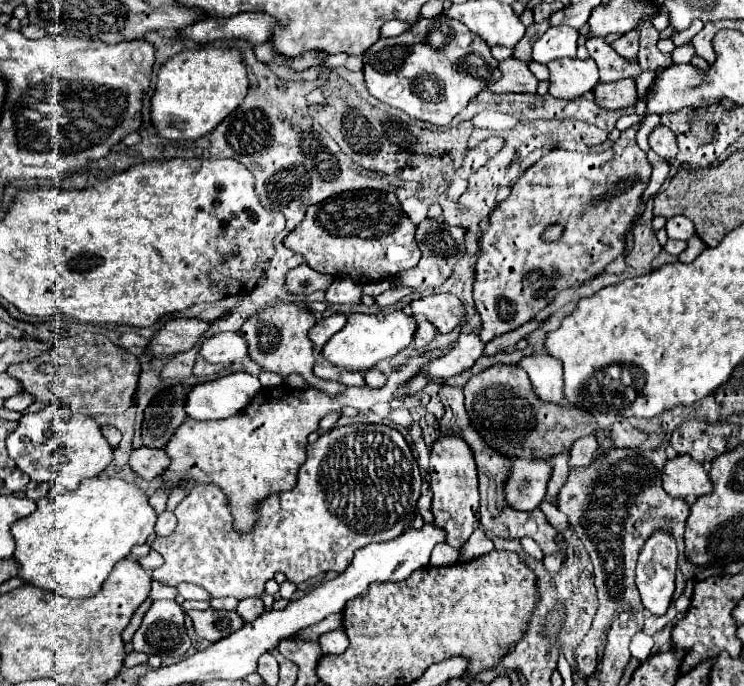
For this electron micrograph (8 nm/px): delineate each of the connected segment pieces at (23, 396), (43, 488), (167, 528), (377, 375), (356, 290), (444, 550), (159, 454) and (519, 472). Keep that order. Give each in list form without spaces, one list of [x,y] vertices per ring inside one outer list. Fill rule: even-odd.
[[[19,393],[19,395],[9,397],[7,403],[5,403],[5,407],[11,409],[11,411],[23,411],[23,409],[27,409],[31,403],[33,403],[33,401],[31,401],[31,397],[27,397],[27,393]]]
[[[31,481],[31,483],[27,485],[25,493],[27,493],[27,497],[31,497],[33,501],[37,501],[37,499],[41,499],[41,497],[45,497],[45,495],[49,493],[49,483],[37,483],[37,481]]]
[[[165,511],[157,517],[157,525],[155,525],[155,535],[157,537],[165,537],[165,535],[171,535],[173,529],[177,525],[177,517],[171,513],[171,511]]]
[[[371,367],[371,369],[365,371],[365,381],[367,381],[369,387],[375,387],[377,389],[377,387],[383,387],[385,385],[387,377],[377,367]]]
[[[335,279],[325,289],[327,303],[359,303],[361,301],[361,287],[351,279]]]
[[[439,543],[435,545],[433,553],[431,553],[431,565],[441,567],[441,565],[453,565],[459,561],[461,557],[461,547],[451,547],[449,543]]]
[[[139,447],[139,449],[131,451],[129,467],[145,481],[151,481],[151,479],[157,479],[159,473],[163,473],[163,469],[167,467],[167,461],[171,461],[171,459],[163,453],[163,449]]]
[[[513,461],[505,487],[507,503],[519,511],[533,511],[547,493],[551,461]]]

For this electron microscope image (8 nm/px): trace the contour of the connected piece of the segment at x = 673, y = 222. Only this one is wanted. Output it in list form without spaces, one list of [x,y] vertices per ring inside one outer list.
[[[677,215],[677,217],[667,219],[665,231],[667,231],[667,237],[669,239],[681,239],[681,241],[687,241],[689,237],[695,235],[693,223],[687,217],[683,217],[683,215]]]

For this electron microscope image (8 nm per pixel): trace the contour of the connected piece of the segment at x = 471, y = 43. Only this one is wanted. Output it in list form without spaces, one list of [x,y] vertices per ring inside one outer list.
[[[447,15],[419,19],[401,35],[373,43],[363,53],[363,73],[367,91],[375,99],[405,111],[413,119],[439,127],[449,125],[485,85],[499,79],[491,47],[461,21],[447,19]]]

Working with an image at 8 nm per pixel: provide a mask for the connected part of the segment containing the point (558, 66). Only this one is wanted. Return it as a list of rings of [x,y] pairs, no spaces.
[[[555,59],[549,67],[549,95],[557,99],[575,99],[595,89],[599,69],[593,59]]]

